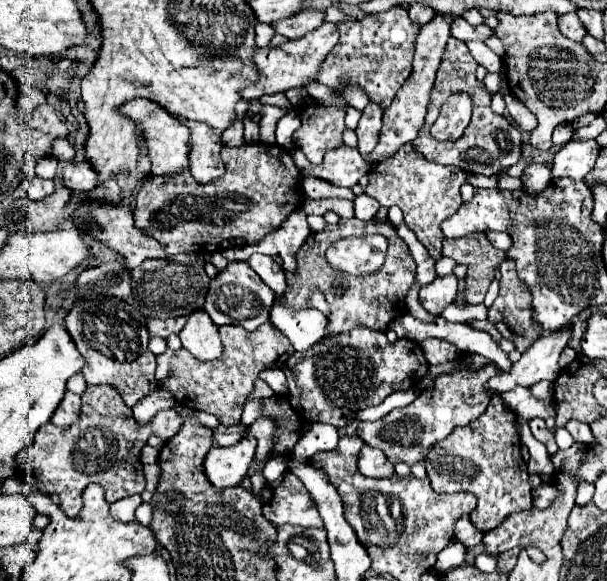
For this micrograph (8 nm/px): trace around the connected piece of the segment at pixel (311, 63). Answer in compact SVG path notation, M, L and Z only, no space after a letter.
M324 22L321 28L307 32L303 38L287 40L279 48L259 48L257 54L253 54L253 62L261 70L261 78L257 80L255 86L241 90L241 96L251 100L251 98L259 98L263 94L285 92L289 88L303 88L305 82L315 82L315 78L321 70L321 64L325 62L327 52L330 52L337 44L338 38L337 24Z

